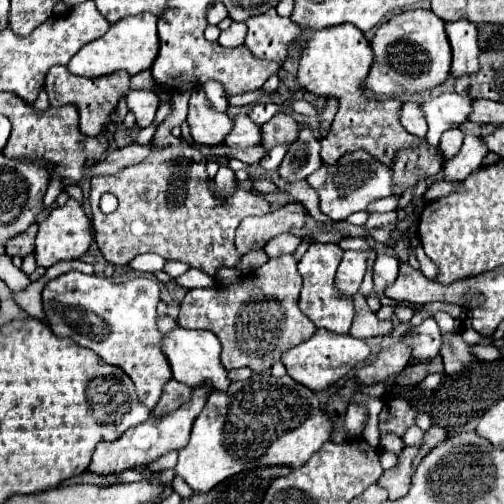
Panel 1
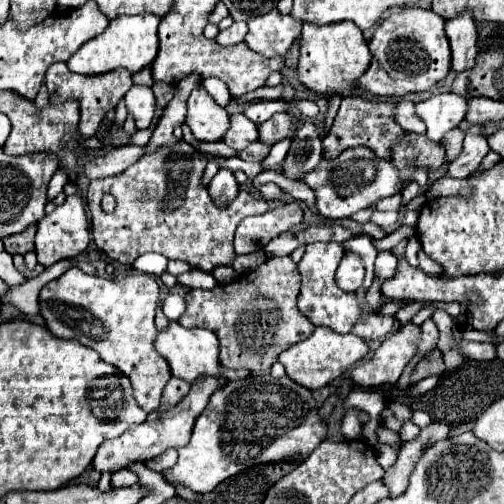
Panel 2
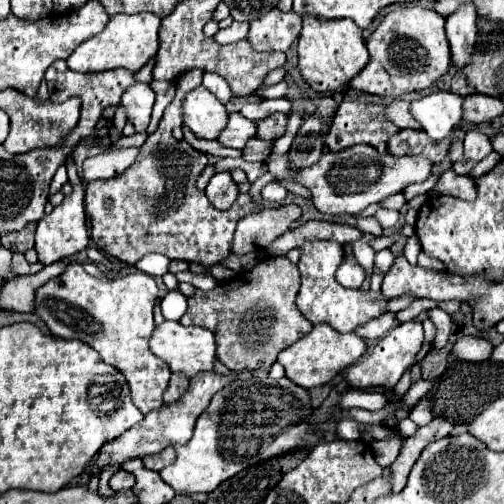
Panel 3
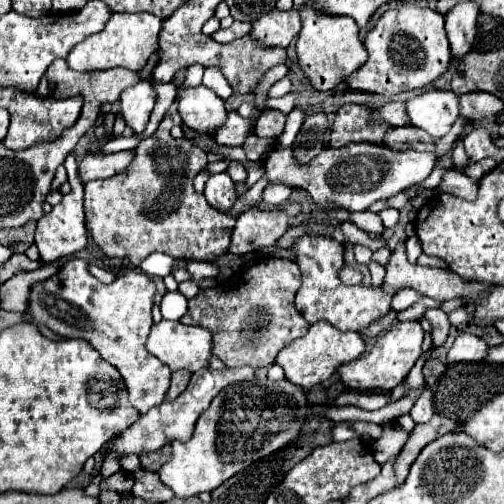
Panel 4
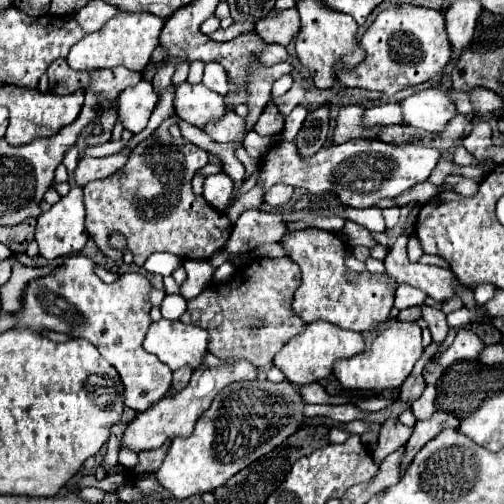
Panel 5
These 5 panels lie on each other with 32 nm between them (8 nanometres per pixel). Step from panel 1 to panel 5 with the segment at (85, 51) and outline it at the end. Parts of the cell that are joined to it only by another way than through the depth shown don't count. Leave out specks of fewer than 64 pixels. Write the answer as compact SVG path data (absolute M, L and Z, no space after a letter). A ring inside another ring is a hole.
M122 12L120 16L110 18L100 32L92 32L84 36L76 46L72 46L68 54L68 66L72 70L96 70L96 68L114 68L114 66L126 66L128 70L142 72L150 60L150 54L158 46L158 36L164 26L164 20L140 12L140 14L128 14Z

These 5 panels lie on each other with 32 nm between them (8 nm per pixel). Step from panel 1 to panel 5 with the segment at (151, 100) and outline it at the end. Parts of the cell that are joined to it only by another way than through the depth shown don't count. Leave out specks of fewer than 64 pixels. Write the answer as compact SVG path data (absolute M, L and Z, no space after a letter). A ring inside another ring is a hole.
M140 80L136 86L126 88L118 98L118 118L130 132L138 134L146 128L148 118L158 102L158 94L154 92L148 80Z

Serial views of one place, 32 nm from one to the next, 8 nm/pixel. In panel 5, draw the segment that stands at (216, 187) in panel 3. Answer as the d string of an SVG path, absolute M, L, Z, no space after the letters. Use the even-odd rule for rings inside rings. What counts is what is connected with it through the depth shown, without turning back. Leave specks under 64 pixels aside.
M221 172L216 176L208 176L204 182L204 198L220 212L226 212L228 206L234 202L234 182L230 176Z

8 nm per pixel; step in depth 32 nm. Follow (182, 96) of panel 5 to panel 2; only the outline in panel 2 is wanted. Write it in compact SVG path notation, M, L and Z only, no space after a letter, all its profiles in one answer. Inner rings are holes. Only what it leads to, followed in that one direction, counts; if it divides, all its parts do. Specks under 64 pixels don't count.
M198 86L188 98L186 124L196 140L220 142L224 132L230 128L230 116L208 96L204 86Z

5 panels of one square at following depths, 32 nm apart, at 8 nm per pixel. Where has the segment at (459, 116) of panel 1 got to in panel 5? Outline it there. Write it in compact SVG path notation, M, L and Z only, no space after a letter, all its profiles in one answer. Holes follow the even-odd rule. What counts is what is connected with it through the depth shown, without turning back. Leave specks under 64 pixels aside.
M424 88L402 100L404 124L422 128L430 134L442 134L446 124L456 116L456 106L450 92Z

